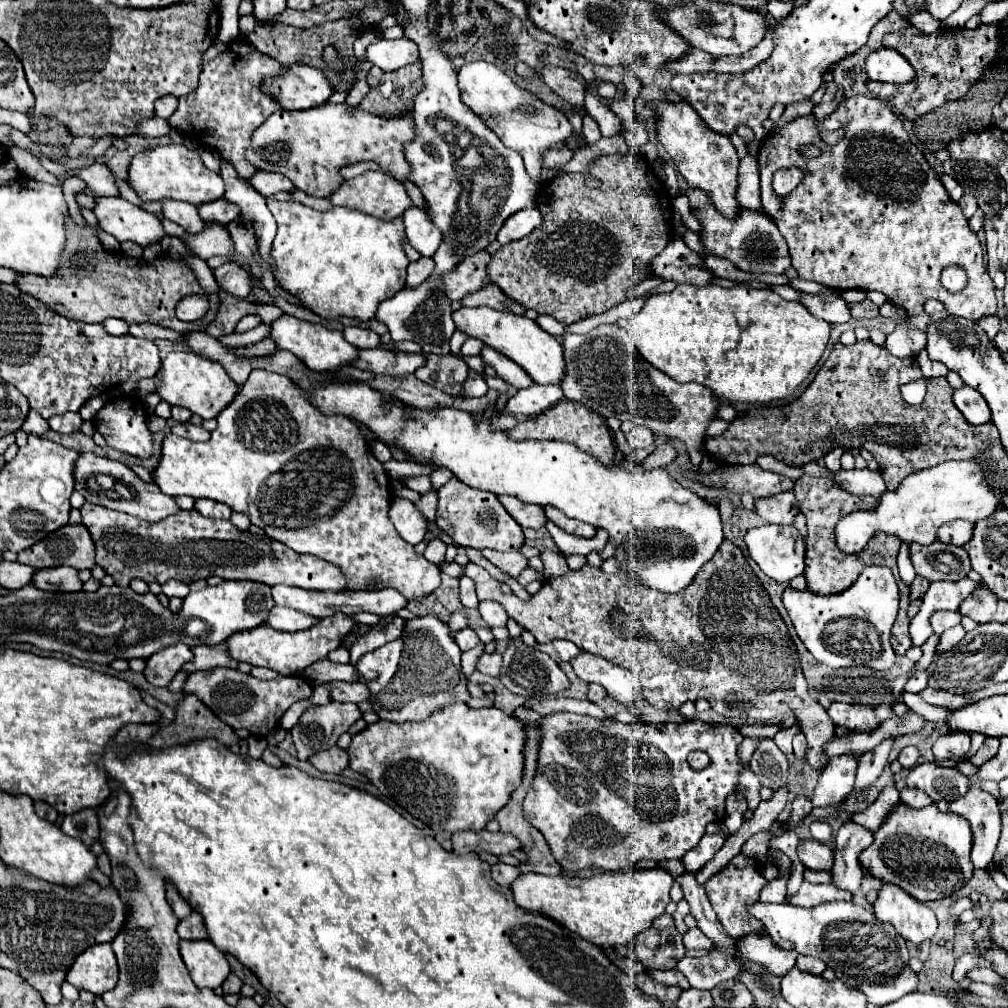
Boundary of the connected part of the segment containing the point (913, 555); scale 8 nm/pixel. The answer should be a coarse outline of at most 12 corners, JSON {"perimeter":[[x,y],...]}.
{"perimeter":[[943,542],[909,546],[915,574],[961,580],[969,556]]}

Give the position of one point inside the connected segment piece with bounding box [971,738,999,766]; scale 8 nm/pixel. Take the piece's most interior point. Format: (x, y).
(989, 749)

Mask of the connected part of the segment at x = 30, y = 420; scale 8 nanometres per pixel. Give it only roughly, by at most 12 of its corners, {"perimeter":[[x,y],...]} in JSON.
{"perimeter":[[31,410],[21,426],[27,434],[43,436],[49,424],[41,414]]}

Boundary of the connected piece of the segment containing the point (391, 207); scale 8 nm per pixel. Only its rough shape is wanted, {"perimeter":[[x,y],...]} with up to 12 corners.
{"perimeter":[[383,172],[345,180],[331,202],[381,220],[413,206]]}

